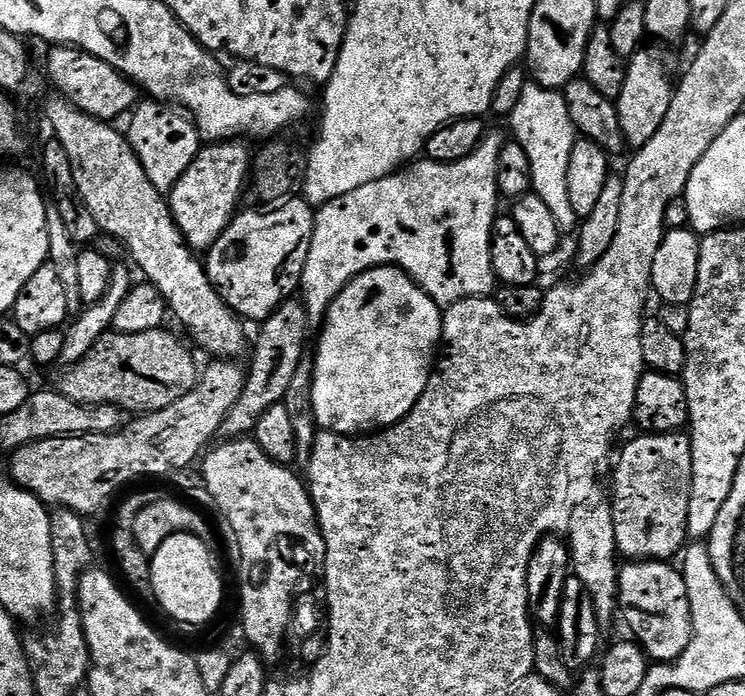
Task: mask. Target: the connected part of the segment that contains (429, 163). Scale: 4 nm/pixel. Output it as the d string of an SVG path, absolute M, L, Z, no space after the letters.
M489 131L480 139L480 145L466 158L462 158L458 162L454 162L453 164L439 164L437 160L424 158L419 162L412 162L407 166L401 167L386 178L378 178L378 182L366 182L366 186L358 186L358 190L350 190L350 194L342 194L342 198L334 198L330 202L319 205L318 211L316 212L314 230L312 231L310 254L306 254L306 266L304 267L304 272L300 276L298 285L299 295L304 295L304 297L302 297L302 303L304 305L304 314L307 323L309 325L316 324L315 326L323 325L324 317L327 316L328 308L334 302L334 298L338 298L338 294L353 278L371 268L386 268L391 266L400 269L400 271L405 272L434 303L441 306L457 304L459 300L469 300L475 296L483 296L485 298L491 297L498 284L496 275L492 269L492 259L490 258L492 227L498 215L496 200L498 201L498 197L500 196L500 191L496 185L496 175L498 174L498 154L502 154L505 143L506 137L504 137L502 133Z

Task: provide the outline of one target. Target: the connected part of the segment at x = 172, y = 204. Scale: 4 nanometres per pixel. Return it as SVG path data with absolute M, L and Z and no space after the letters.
M212 142L201 147L200 153L196 155L196 160L180 176L180 180L170 190L167 197L168 206L174 213L177 228L186 230L186 243L192 250L207 250L219 238L228 225L232 223L237 215L238 207L236 203L240 200L240 195L245 195L246 185L250 180L250 152L243 148L240 142Z

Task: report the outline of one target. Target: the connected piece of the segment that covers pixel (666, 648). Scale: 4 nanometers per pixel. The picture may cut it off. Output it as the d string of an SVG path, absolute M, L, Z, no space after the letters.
M641 560L625 565L618 572L619 615L624 615L635 643L643 648L649 661L675 664L692 641L692 615L683 571L679 567L671 568L671 563L662 560Z

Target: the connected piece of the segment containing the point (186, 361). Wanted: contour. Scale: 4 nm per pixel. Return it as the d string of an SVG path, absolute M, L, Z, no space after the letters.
M164 328L146 330L142 334L105 334L82 359L65 372L68 373L61 378L58 391L66 398L75 404L109 404L124 414L147 414L162 410L170 406L170 402L178 402L178 398L185 396L198 379L198 367L192 361L191 354Z

